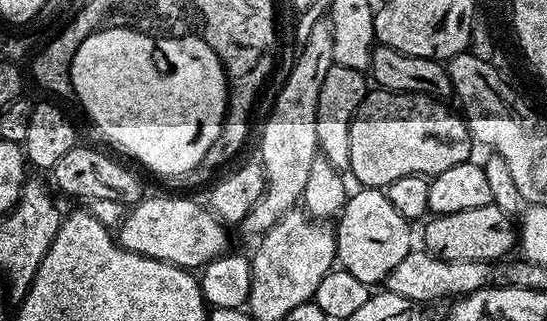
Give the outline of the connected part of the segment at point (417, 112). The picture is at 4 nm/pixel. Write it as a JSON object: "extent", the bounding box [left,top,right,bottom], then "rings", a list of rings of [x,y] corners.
{"extent":[349,90,473,189],"rings":[[[368,90],[367,96],[355,111],[349,129],[349,174],[359,182],[363,189],[385,189],[393,181],[401,181],[401,177],[421,175],[434,177],[461,165],[472,158],[473,140],[467,120],[458,110],[450,111],[446,102],[429,95],[410,95],[404,91]]]}

